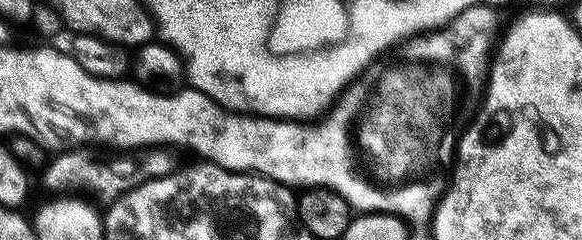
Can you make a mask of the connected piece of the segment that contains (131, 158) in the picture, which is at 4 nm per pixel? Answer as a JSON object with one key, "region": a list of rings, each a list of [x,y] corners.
{"region":[[[91,145],[65,148],[53,157],[56,159],[52,163],[49,161],[43,167],[44,182],[52,192],[90,190],[104,204],[111,204],[126,192],[138,188],[138,184],[161,178],[177,169],[178,162],[172,154],[175,153],[168,148],[140,148],[135,152],[113,152],[108,148],[93,148]]]}

